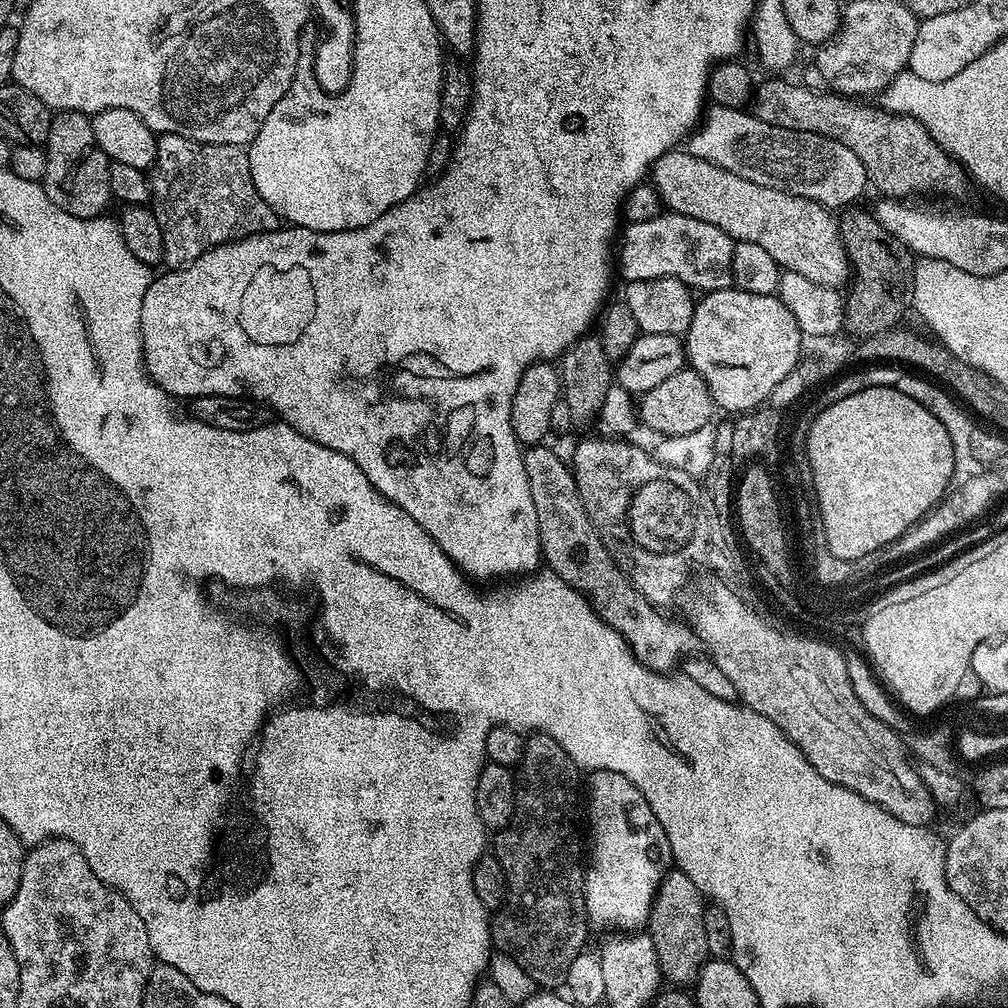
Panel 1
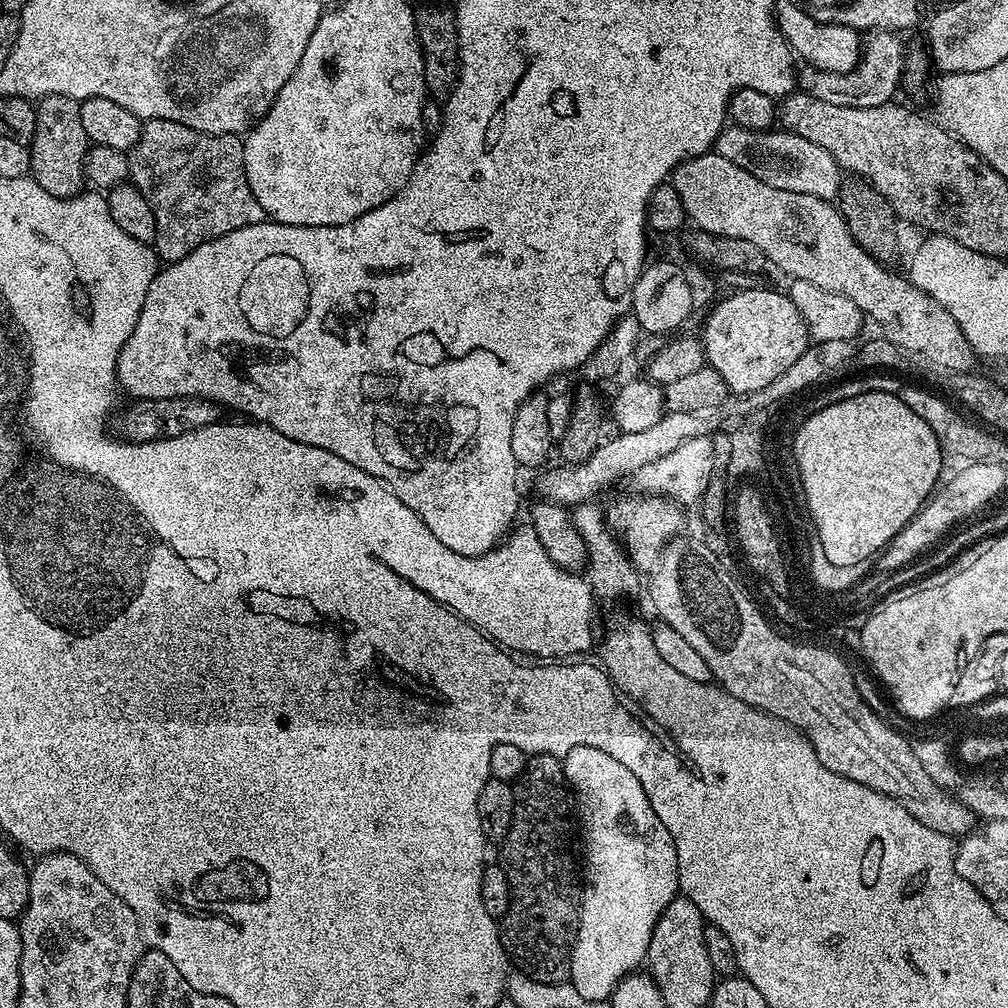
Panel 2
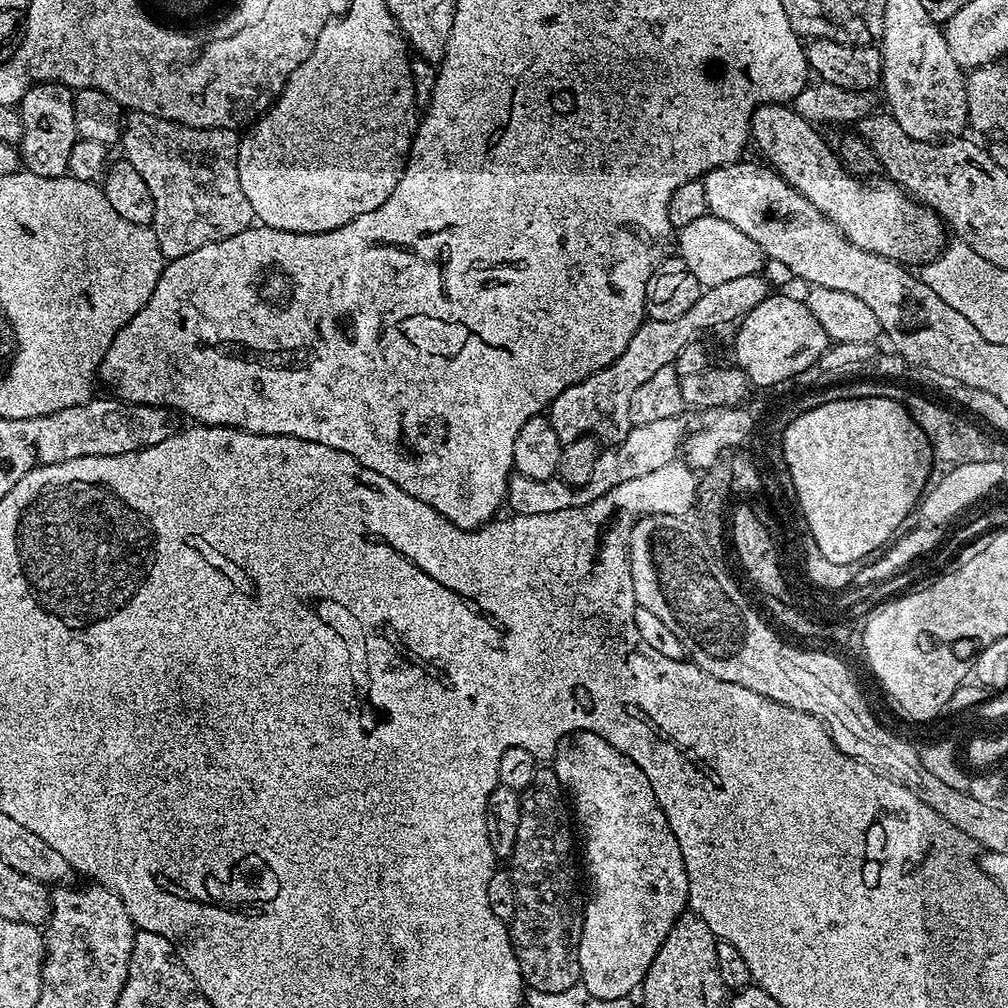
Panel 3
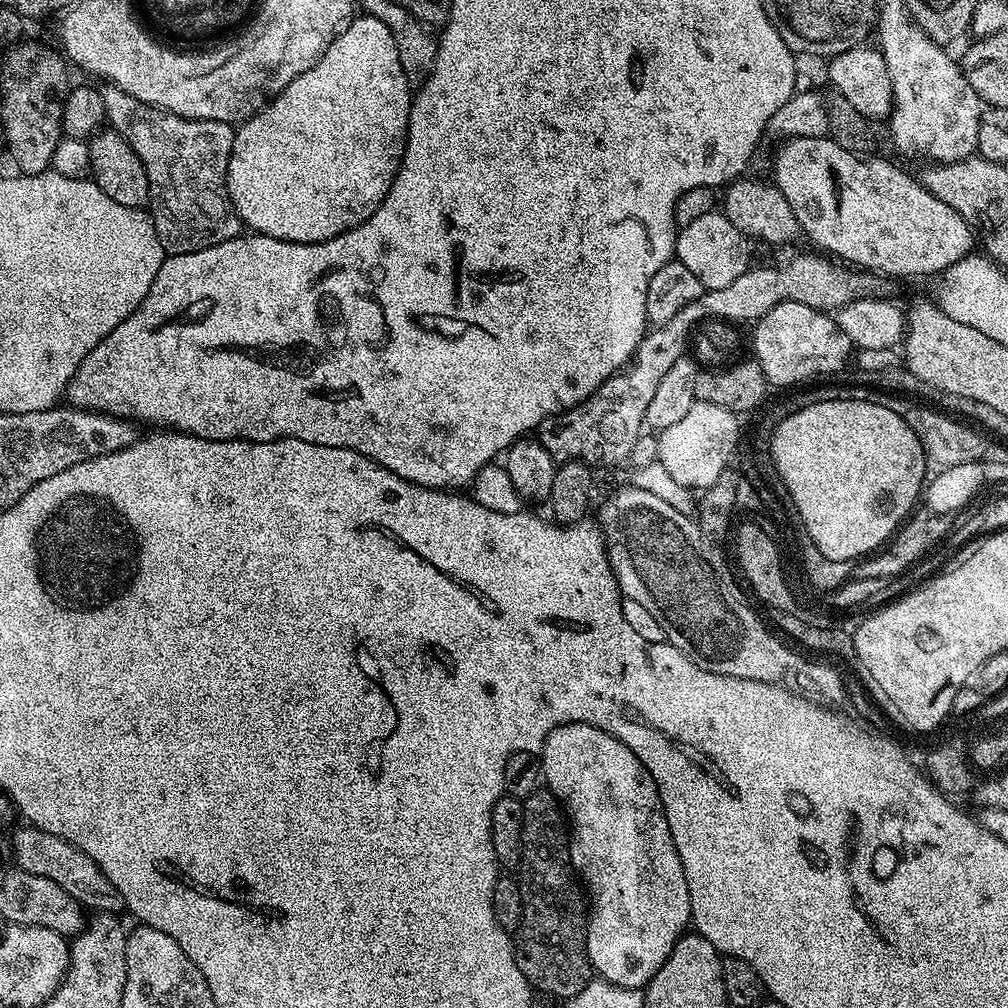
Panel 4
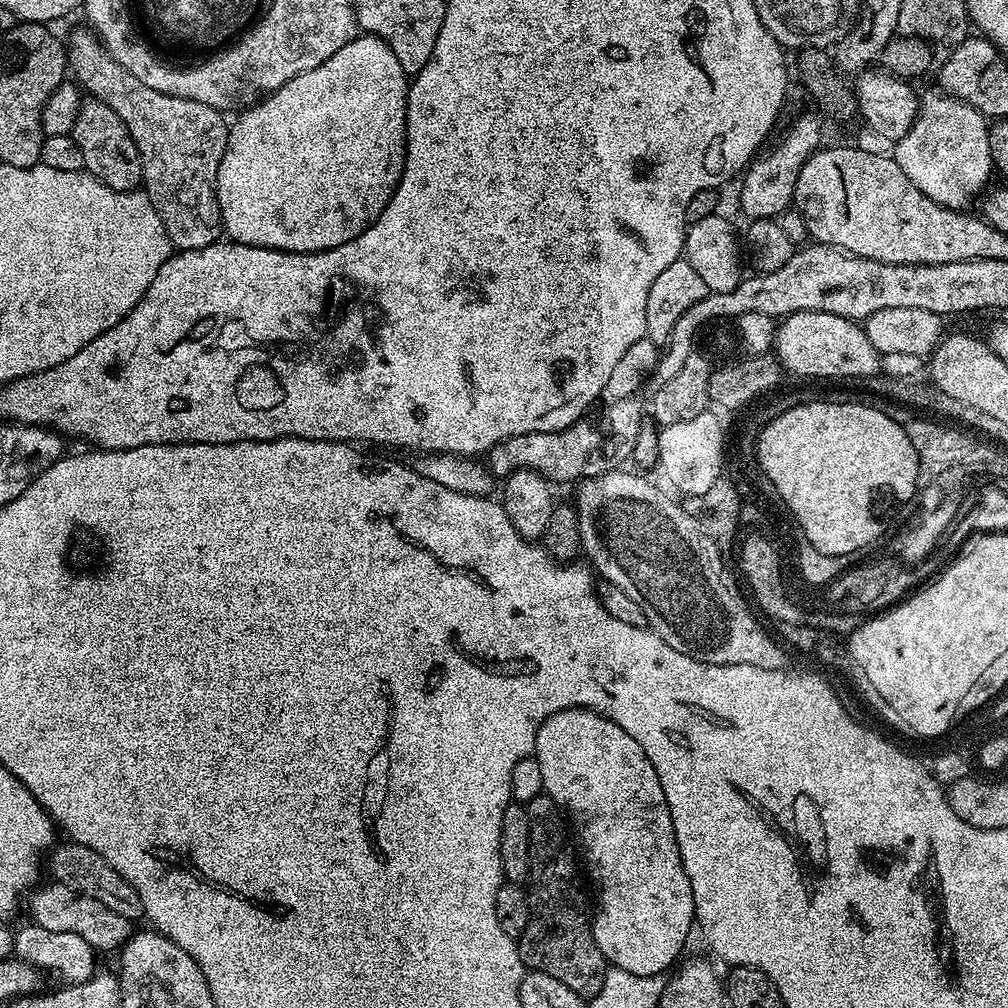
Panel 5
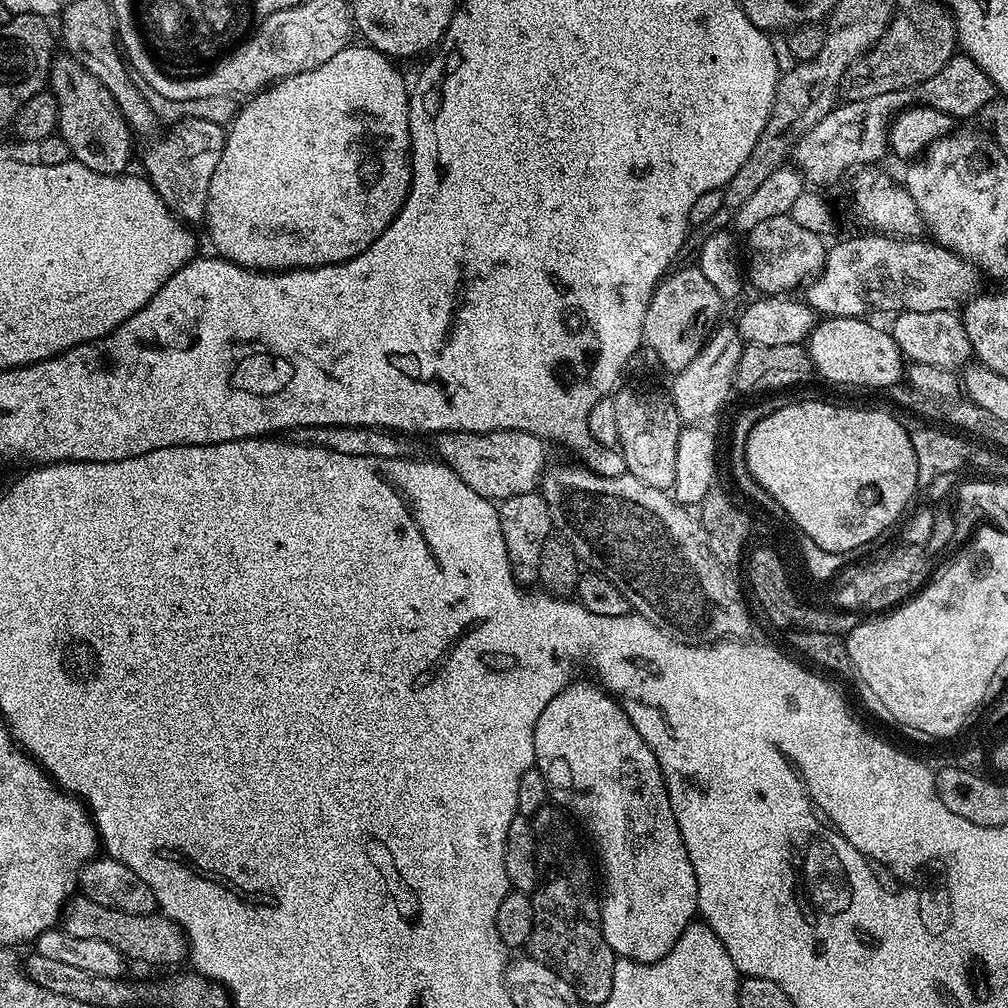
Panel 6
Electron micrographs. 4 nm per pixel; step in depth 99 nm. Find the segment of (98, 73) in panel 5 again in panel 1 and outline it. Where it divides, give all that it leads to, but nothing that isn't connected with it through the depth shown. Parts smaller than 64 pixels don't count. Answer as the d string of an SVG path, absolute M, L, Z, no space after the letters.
M163 133L156 142L156 160L150 169L150 183L150 207L156 213L158 226L162 226L163 263L168 264L169 269L182 268L220 244L259 232L275 232L282 224L276 211L264 201L262 194L258 194L250 174L247 151L238 144L203 144L182 134Z

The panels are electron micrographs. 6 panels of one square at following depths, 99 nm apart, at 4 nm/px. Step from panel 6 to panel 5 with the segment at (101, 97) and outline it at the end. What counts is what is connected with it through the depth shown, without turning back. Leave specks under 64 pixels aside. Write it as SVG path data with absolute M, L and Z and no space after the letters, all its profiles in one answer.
M85 99L80 106L80 113L74 122L70 135L78 142L78 150L82 150L84 171L97 176L110 190L119 192L135 192L141 183L140 155L138 146L134 146L134 138L130 138L130 130L126 130L126 122L106 106L101 100Z

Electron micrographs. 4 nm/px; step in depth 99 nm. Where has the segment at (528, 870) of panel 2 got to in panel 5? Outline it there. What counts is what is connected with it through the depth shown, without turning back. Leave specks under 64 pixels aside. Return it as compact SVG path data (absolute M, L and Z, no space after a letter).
M547 794L534 798L526 807L530 818L530 870L526 891L532 921L518 937L520 957L524 960L525 969L550 974L550 978L558 978L558 982L570 986L574 994L594 997L598 990L602 990L610 965L602 950L598 950L598 942L594 942L590 908L588 912L590 896L580 885L576 860L568 853L564 836L560 833L565 821Z

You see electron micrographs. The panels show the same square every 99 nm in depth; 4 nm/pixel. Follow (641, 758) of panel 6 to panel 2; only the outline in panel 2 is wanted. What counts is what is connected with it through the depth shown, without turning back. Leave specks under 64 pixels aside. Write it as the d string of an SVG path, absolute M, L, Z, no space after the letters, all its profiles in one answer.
M574 746L562 758L564 766L564 777L568 780L568 787L574 793L574 804L580 807L580 824L584 827L584 860L582 856L582 872L588 875L588 885L585 883L582 888L582 899L580 901L580 929L576 940L572 944L572 961L570 962L570 982L578 994L587 1000L608 1000L618 982L623 976L637 971L647 961L648 947L654 926L658 918L670 906L680 892L680 871L678 870L678 854L674 846L674 838L670 838L670 830L662 826L662 818L654 814L654 806L650 806L650 798L646 798L646 790L642 790L642 782L618 762L618 758L606 754L606 750L597 750L595 746Z

